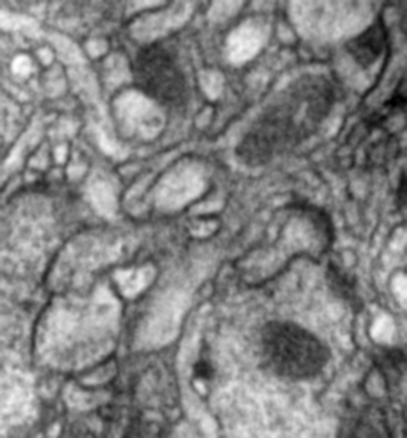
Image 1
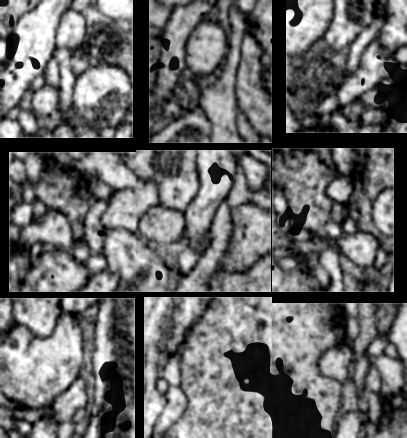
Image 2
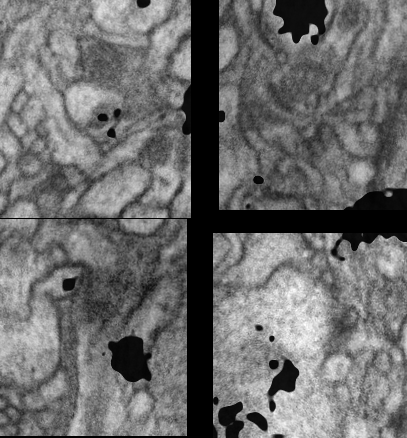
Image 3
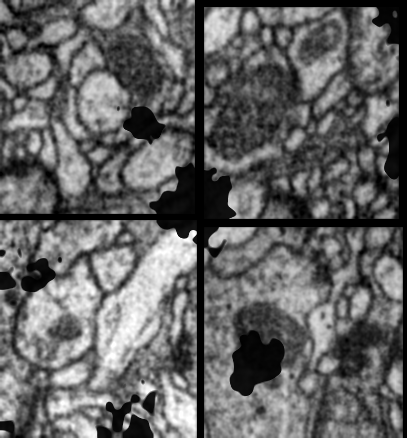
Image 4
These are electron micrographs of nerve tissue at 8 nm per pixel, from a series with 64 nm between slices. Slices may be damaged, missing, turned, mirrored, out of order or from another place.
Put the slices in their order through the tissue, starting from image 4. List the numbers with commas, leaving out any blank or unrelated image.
4, 1, 3, 2

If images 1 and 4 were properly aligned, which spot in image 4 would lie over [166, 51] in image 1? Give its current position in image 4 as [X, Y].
[135, 30]

